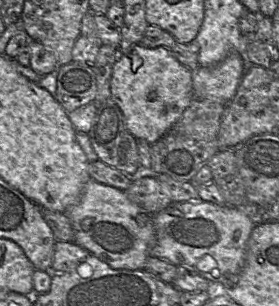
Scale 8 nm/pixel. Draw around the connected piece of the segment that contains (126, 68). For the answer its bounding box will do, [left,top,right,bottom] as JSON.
[110,45,194,144]

